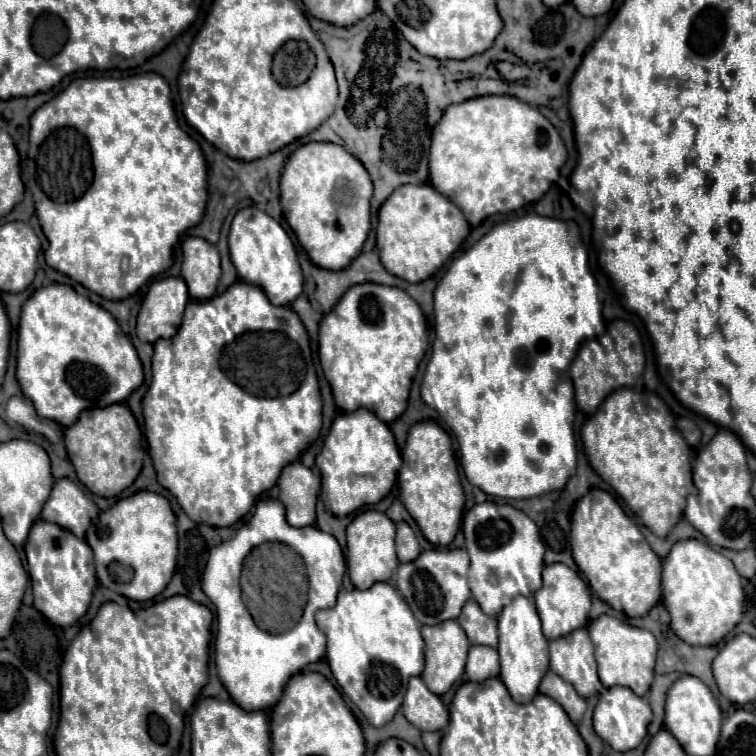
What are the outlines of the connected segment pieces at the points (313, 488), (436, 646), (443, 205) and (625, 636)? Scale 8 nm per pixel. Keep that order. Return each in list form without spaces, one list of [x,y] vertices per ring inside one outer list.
[[[293,461],[283,467],[279,485],[279,501],[287,509],[287,519],[293,527],[315,525],[315,503],[319,493],[319,481],[315,473],[301,461]]]
[[[445,621],[437,625],[423,625],[421,635],[425,639],[425,669],[421,673],[421,679],[433,691],[435,695],[447,693],[453,683],[463,675],[465,671],[465,661],[467,661],[467,651],[469,651],[469,639],[461,625],[457,621]]]
[[[427,183],[399,187],[379,209],[377,251],[381,263],[391,275],[409,283],[429,279],[449,261],[467,235],[469,223],[461,209]]]
[[[601,615],[599,619],[591,621],[587,629],[595,645],[595,659],[597,659],[601,683],[605,687],[613,687],[613,685],[629,687],[635,695],[643,697],[653,683],[653,667],[655,667],[655,655],[657,655],[655,637],[645,629],[631,627],[609,615]]]

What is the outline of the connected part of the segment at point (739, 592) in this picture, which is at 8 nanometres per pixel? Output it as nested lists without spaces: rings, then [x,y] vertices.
[[[697,539],[677,541],[663,559],[661,591],[671,615],[671,629],[689,645],[717,645],[743,617],[745,591],[735,565]]]

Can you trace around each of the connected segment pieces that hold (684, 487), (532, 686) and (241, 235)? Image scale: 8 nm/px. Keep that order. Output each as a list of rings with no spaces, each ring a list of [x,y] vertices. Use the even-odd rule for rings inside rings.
[[[633,389],[613,391],[601,403],[597,413],[586,420],[581,429],[581,441],[595,473],[613,487],[613,491],[627,503],[627,507],[643,521],[647,529],[665,539],[667,533],[681,521],[687,495],[695,493],[695,487],[687,445],[683,451],[683,435],[675,427],[675,417],[661,398],[651,392],[637,393]]]
[[[517,595],[509,607],[501,611],[499,621],[499,657],[501,657],[501,679],[517,703],[529,703],[537,695],[537,687],[549,669],[549,641],[541,633],[541,621],[535,609],[533,597]]]
[[[245,207],[235,215],[229,231],[229,253],[239,277],[245,283],[261,287],[273,305],[293,303],[301,295],[303,275],[297,263],[295,247],[287,231],[265,211],[259,211],[257,207]]]

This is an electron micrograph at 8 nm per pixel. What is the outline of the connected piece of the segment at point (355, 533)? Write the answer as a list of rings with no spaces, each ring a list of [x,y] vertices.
[[[363,511],[347,527],[347,567],[351,583],[357,589],[369,589],[373,583],[389,581],[399,561],[395,555],[395,523],[379,511]]]

